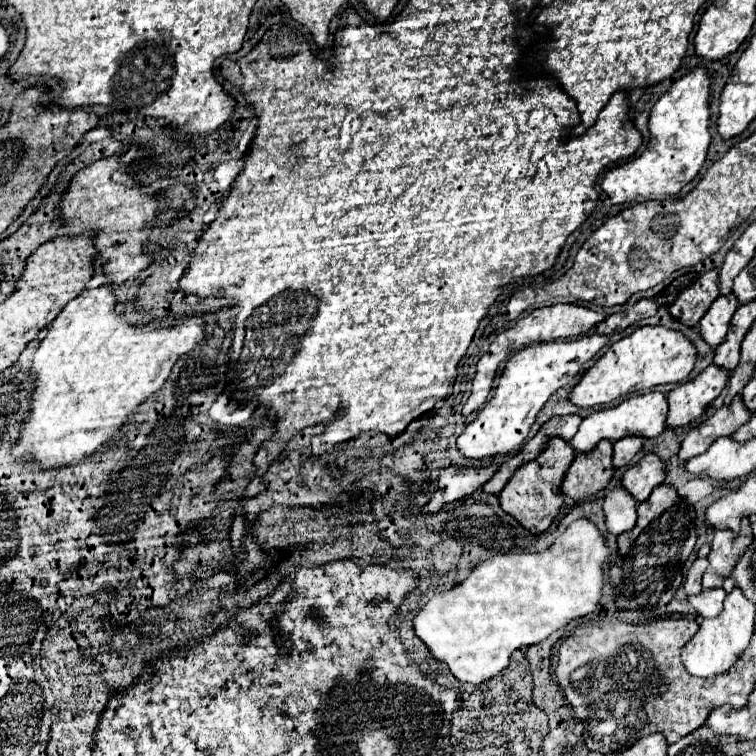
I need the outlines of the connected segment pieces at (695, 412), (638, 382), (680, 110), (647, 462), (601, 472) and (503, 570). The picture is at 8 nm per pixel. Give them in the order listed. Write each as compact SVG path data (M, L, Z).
M710 364L694 380L676 386L668 394L668 426L686 426L700 418L704 410L714 402L714 398L724 390L730 372L716 364Z
M640 326L630 336L614 342L606 354L584 372L582 380L570 392L570 400L576 406L588 408L598 404L608 404L624 394L644 392L658 384L682 382L688 378L696 362L696 346L678 330L656 326Z
M696 66L690 74L682 76L678 82L672 84L672 88L658 98L658 102L654 104L652 112L650 112L650 122L648 122L648 130L650 130L650 140L646 150L632 158L630 162L622 162L614 168L610 168L604 176L602 182L602 190L610 196L612 204L622 204L622 202L634 202L634 200L648 200L654 196L664 196L664 194L678 194L702 168L704 160L706 160L706 152L710 146L710 74L706 68Z
M648 452L646 456L640 458L640 462L636 462L634 466L630 466L622 478L622 486L638 500L644 502L650 492L654 490L654 486L662 484L666 478L666 468L664 462L654 454Z
M600 440L594 450L576 454L572 466L564 476L562 492L572 500L584 500L604 490L612 474L612 442Z
M580 518L572 522L556 542L540 554L498 554L480 562L470 576L448 592L436 594L414 618L416 636L440 662L446 662L460 682L484 682L508 666L508 656L524 646L548 638L570 620L594 612L602 598L604 566L610 564L610 548L594 522Z

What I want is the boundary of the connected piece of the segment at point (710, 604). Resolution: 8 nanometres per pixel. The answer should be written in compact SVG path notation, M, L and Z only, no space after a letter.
M712 588L712 590L702 590L698 596L688 596L688 602L702 618L714 618L722 610L724 596L726 592L722 588Z

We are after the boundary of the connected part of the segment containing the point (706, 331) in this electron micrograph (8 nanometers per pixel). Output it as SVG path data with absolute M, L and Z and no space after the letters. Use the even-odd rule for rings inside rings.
M732 292L728 296L718 296L712 302L712 306L708 308L708 312L704 314L704 318L700 320L698 326L700 326L702 338L712 348L716 348L724 340L730 320L732 320L732 314L736 312L738 306L740 306L740 302L736 300L736 296L732 296Z

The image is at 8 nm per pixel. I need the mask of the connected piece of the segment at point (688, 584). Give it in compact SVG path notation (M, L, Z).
M698 558L698 560L690 566L688 576L686 576L686 580L684 580L684 590L686 590L686 594L698 594L698 592L702 590L702 574L704 574L706 566L708 566L708 560L706 560L706 558Z

